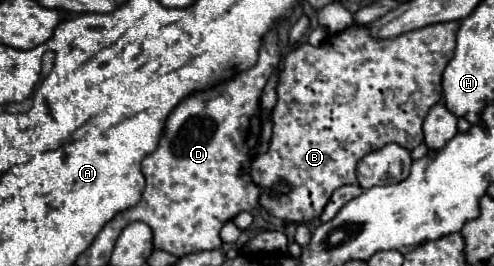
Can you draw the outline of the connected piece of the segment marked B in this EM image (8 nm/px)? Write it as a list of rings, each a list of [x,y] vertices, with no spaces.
[[[444,22],[396,38],[374,38],[368,26],[354,24],[338,34],[330,34],[320,46],[304,42],[290,50],[276,86],[278,104],[272,110],[272,146],[250,164],[250,176],[256,186],[272,188],[274,184],[286,182],[288,192],[278,196],[260,194],[260,204],[280,220],[296,224],[310,222],[322,214],[336,188],[356,182],[356,164],[364,154],[380,150],[390,142],[408,150],[420,146],[424,142],[422,122],[430,108],[442,102],[440,78],[454,54],[456,32],[458,22]]]

